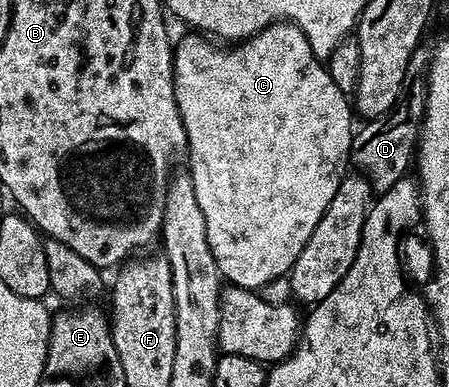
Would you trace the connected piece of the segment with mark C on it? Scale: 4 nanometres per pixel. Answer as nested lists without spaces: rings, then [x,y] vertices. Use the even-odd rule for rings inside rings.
[[[275,22],[253,38],[244,39],[232,48],[225,49],[229,51],[220,48],[225,49],[216,41],[197,32],[189,32],[181,43],[179,41],[176,43],[173,55],[175,100],[185,129],[185,144],[187,155],[189,154],[187,169],[195,184],[195,196],[199,200],[203,220],[207,220],[207,244],[211,244],[211,256],[215,256],[215,264],[226,283],[256,291],[263,284],[288,275],[295,260],[299,260],[299,252],[303,252],[303,244],[311,240],[311,232],[315,232],[315,224],[323,220],[327,212],[327,204],[331,204],[331,196],[335,196],[351,162],[355,110],[346,94],[339,92],[338,86],[332,82],[326,63],[317,58],[315,52],[311,52],[311,44],[307,36],[303,36],[301,29],[294,26],[292,22]]]

